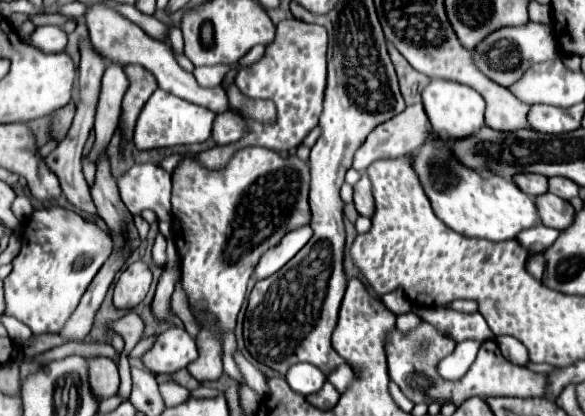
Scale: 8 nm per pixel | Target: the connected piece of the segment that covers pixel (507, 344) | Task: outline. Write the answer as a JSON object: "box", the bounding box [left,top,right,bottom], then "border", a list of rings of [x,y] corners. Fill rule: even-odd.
{"box":[496,336,530,366],"border":[[[496,336],[496,342],[504,354],[504,358],[508,358],[510,362],[518,364],[518,366],[526,366],[530,362],[528,358],[528,350],[522,342],[518,342],[512,336]]]}

